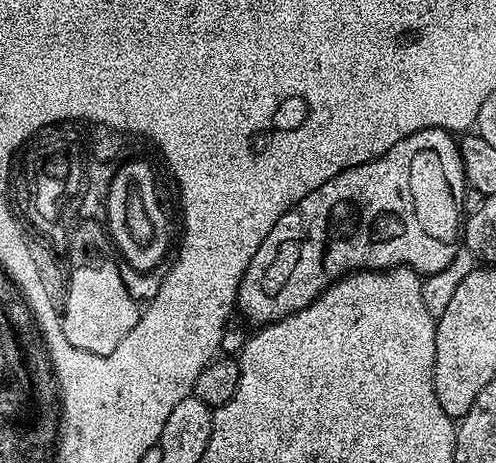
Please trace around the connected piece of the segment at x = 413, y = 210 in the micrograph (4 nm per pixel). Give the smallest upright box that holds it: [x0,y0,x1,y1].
[236,129,466,327]

